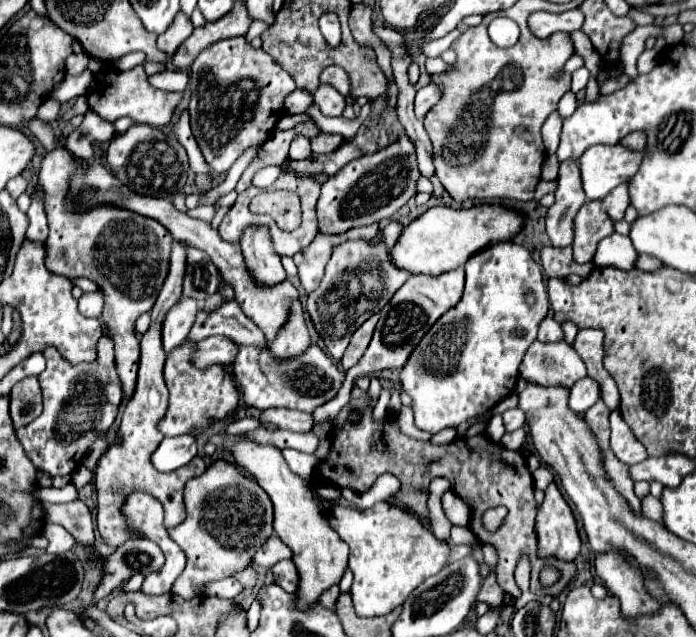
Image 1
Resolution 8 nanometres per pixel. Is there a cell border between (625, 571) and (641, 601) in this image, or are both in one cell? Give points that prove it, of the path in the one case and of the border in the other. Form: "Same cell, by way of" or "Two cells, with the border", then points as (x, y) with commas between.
Same cell, by way of (634, 598)

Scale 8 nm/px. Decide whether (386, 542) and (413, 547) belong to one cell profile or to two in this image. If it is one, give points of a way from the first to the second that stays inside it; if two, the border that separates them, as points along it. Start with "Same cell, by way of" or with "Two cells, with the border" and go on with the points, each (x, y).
Same cell, by way of (396, 551)

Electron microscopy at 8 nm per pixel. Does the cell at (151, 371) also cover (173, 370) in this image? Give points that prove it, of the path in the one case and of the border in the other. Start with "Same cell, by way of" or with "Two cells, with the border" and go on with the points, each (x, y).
Two cells, with the border (158, 426), (163, 421), (163, 418), (166, 416), (169, 407), (169, 392), (167, 392), (166, 382), (163, 380), (163, 366), (165, 365), (167, 354)

